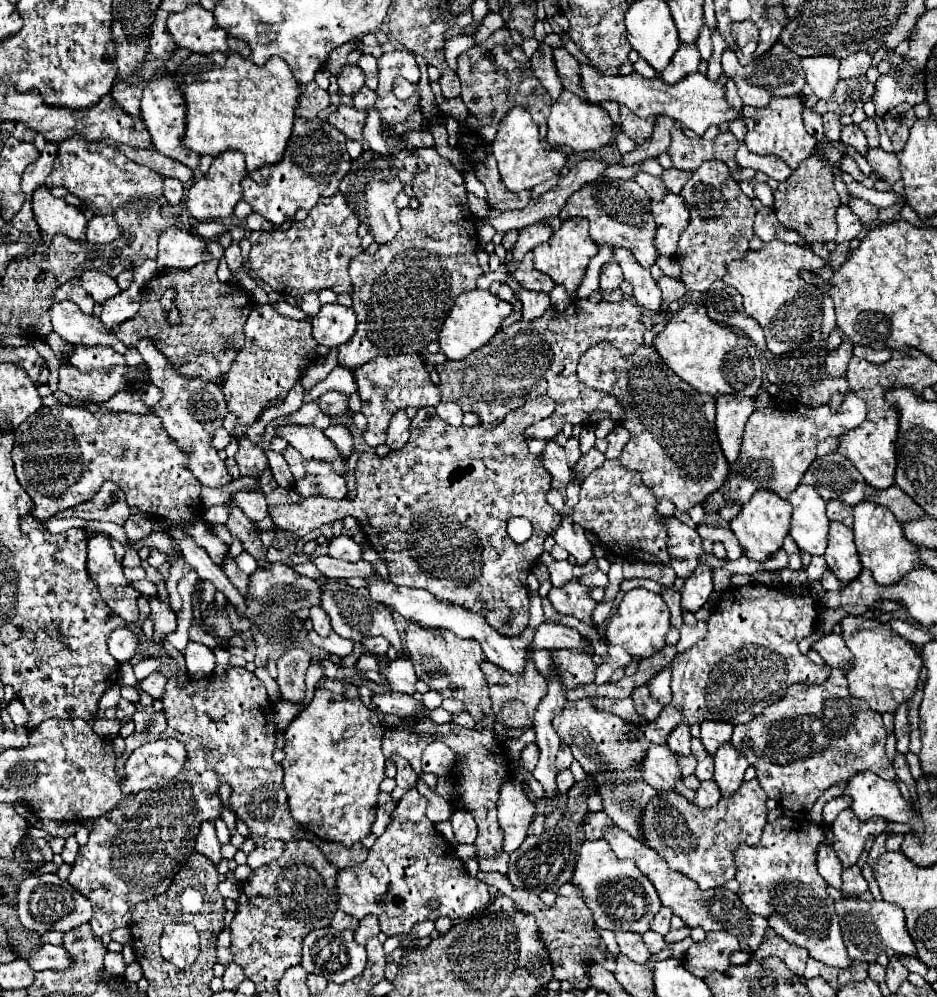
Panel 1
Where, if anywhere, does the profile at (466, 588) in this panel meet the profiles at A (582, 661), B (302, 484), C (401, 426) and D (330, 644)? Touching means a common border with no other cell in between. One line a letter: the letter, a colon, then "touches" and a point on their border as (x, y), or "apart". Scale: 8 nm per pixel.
A: apart
B: touches (324, 497)
C: touches (408, 438)
D: apart

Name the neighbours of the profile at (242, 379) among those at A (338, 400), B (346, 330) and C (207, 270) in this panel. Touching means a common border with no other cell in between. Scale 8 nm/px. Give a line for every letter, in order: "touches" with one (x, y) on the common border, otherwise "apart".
A: apart
B: touches (312, 334)
C: touches (244, 343)

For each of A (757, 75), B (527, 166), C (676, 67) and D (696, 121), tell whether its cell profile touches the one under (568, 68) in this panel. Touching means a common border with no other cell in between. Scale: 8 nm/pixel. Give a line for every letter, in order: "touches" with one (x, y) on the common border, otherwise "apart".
A: apart
B: apart
C: apart
D: touches (581, 82)

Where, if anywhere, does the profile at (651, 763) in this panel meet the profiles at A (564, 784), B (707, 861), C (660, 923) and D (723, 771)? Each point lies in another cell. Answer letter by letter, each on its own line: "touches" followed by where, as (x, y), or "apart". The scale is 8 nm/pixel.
A: apart
B: touches (667, 791)
C: apart
D: apart

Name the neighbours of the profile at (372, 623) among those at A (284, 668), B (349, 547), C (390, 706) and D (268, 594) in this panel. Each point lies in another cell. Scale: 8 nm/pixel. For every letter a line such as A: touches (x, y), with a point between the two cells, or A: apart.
A: apart
B: apart
C: apart
D: touches (321, 594)

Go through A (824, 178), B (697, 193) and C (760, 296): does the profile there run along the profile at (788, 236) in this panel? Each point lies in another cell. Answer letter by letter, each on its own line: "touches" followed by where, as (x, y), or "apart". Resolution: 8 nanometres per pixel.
A: touches (790, 228)
B: touches (753, 223)
C: touches (788, 243)

